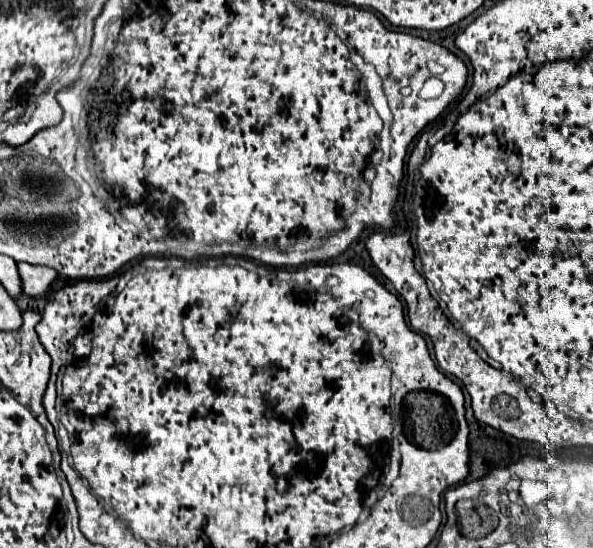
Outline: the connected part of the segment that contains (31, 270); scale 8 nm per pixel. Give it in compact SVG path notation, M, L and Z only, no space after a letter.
M18 263L18 271L24 283L24 293L30 297L44 297L50 295L58 273L54 269L46 269L42 265L30 265L30 263Z

